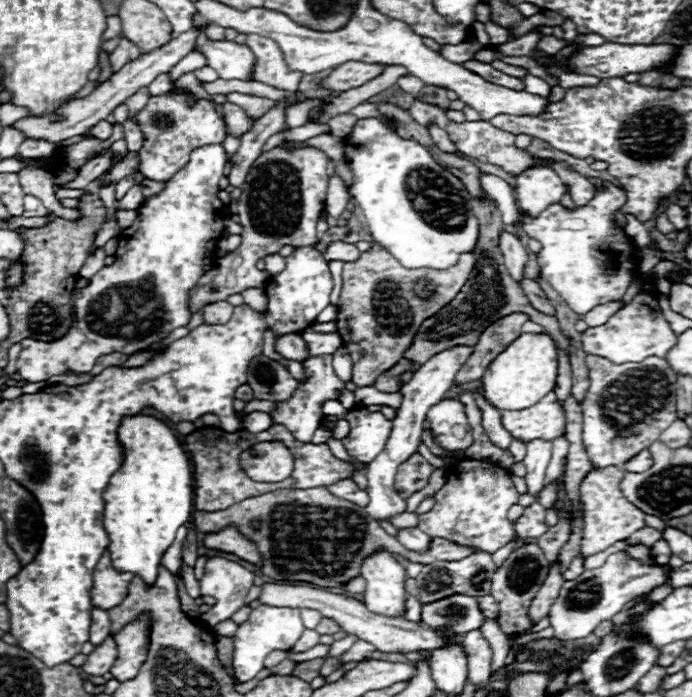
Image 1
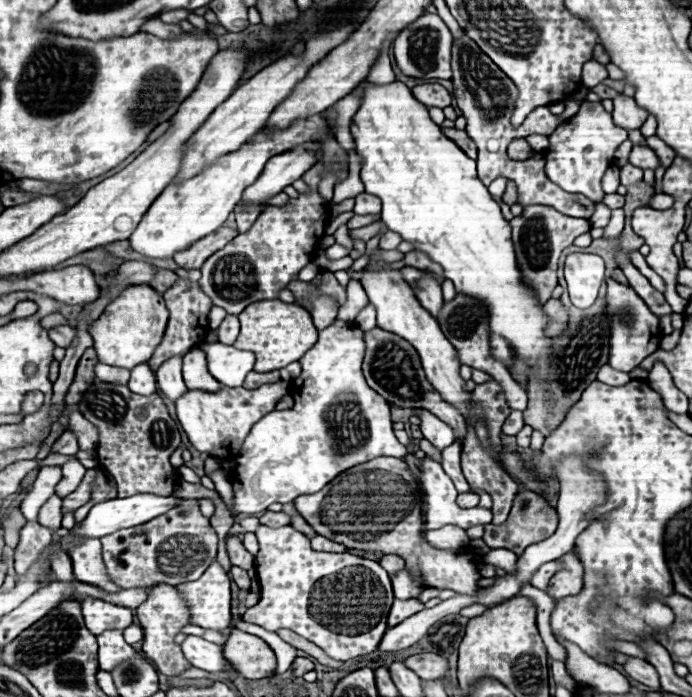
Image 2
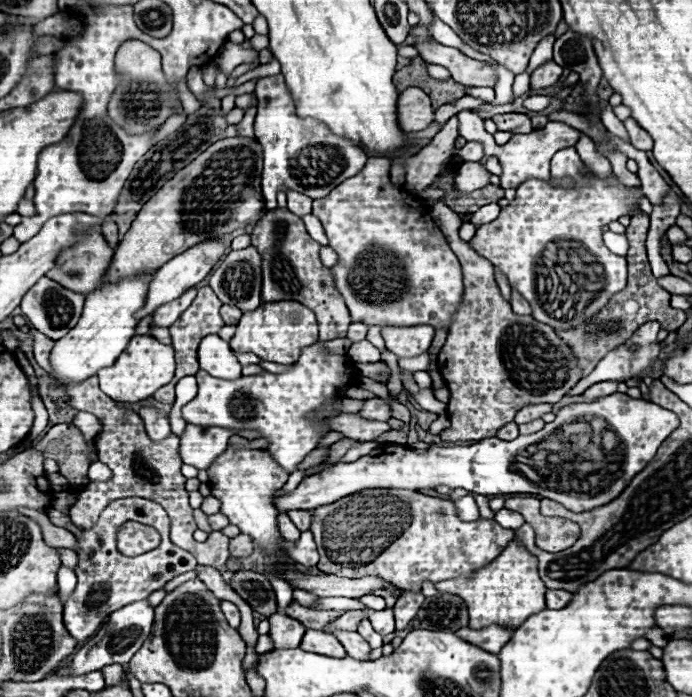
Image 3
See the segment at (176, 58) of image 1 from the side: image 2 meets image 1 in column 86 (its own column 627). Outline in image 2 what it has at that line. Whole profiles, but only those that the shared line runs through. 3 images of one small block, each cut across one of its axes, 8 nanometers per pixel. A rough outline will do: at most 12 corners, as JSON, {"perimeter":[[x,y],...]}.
{"perimeter":[[632,96],[614,98],[612,118],[624,130],[638,130],[648,112]]}

